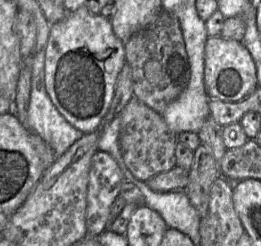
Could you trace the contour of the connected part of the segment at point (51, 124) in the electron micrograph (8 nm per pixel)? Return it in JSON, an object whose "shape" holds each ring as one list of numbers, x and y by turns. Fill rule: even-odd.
{"shape":[[45,51,31,57,31,88,27,120,31,130,37,133,57,157,84,133,74,128,59,113,48,96,44,82]]}

